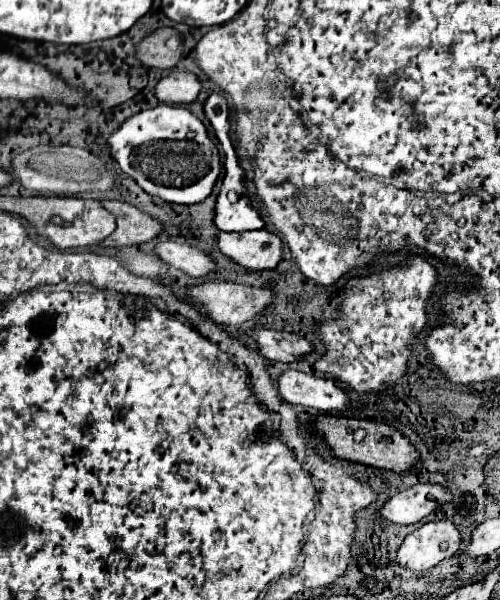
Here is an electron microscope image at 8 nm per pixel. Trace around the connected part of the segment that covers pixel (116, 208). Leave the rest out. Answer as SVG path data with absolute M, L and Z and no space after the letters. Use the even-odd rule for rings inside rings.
M104 200L102 206L106 206L116 216L116 222L118 222L118 228L110 238L102 242L102 246L144 244L158 238L164 232L162 222L138 210L136 206L130 206L126 202L116 202L116 200Z

